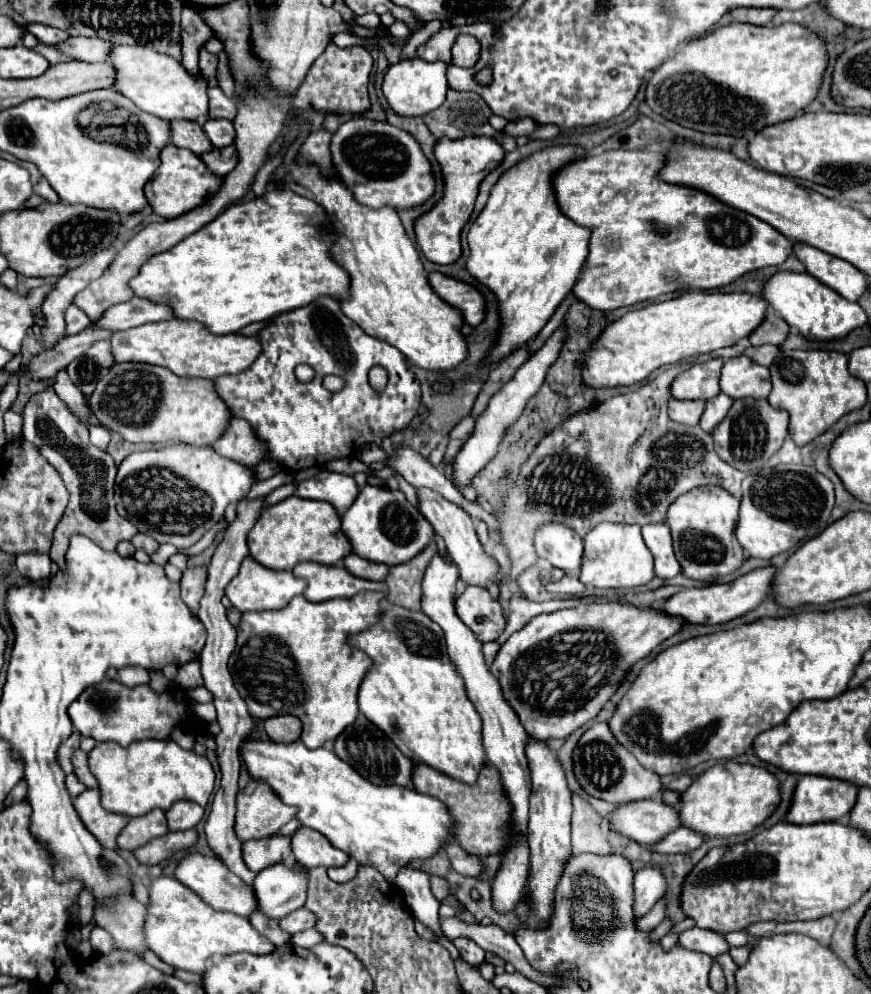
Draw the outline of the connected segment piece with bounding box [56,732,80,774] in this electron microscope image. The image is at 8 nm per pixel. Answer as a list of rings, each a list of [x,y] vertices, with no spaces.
[[[72,732],[70,738],[66,738],[66,740],[60,744],[58,752],[56,752],[56,756],[58,756],[58,764],[62,766],[62,770],[64,770],[66,774],[72,772],[70,756],[72,756],[72,752],[74,752],[78,746],[80,746],[80,734],[78,734],[78,732]]]

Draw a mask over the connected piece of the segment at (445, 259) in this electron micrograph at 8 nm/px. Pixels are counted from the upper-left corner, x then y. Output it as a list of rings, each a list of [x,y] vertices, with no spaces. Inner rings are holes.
[[[466,136],[466,138],[440,138],[434,146],[434,156],[442,170],[444,180],[444,194],[442,198],[430,208],[430,212],[424,212],[414,220],[414,232],[416,242],[420,242],[422,254],[436,264],[452,264],[460,258],[462,246],[460,246],[460,232],[462,226],[468,222],[474,200],[478,196],[478,186],[494,168],[500,166],[504,158],[502,146],[488,136]]]

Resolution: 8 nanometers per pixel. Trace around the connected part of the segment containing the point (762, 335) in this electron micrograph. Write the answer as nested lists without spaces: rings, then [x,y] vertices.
[[[772,310],[766,312],[762,324],[748,336],[752,346],[762,346],[762,344],[782,344],[786,340],[790,332],[790,326],[778,318],[778,314],[774,314]]]

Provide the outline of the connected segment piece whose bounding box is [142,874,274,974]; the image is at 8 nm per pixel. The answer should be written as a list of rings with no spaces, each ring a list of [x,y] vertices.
[[[164,874],[154,878],[148,894],[150,902],[146,904],[146,920],[142,926],[146,946],[162,962],[174,968],[202,974],[206,958],[214,954],[268,954],[270,950],[274,950],[274,944],[266,936],[258,934],[248,922],[248,918],[206,906],[190,888],[176,882],[176,878]]]

